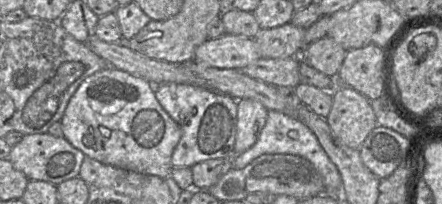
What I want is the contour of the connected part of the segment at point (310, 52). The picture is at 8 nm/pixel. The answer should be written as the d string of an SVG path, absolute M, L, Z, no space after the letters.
M326 36L307 45L299 58L319 72L337 78L346 54L347 50L331 37Z

